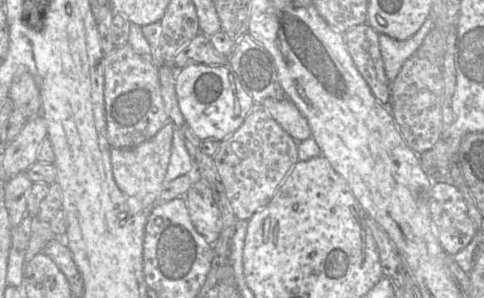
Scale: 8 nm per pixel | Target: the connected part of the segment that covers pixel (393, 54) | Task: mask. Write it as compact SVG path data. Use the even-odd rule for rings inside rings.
M429 17L419 31L407 40L399 41L386 34L379 34L379 45L387 79L392 83L405 61L417 52L426 35L431 31Z

